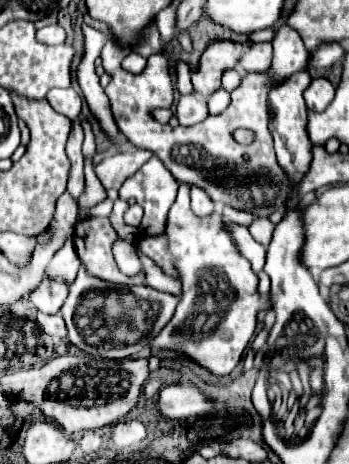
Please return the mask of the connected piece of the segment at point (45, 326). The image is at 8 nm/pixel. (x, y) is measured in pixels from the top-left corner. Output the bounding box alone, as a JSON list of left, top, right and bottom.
[36,308,67,338]

